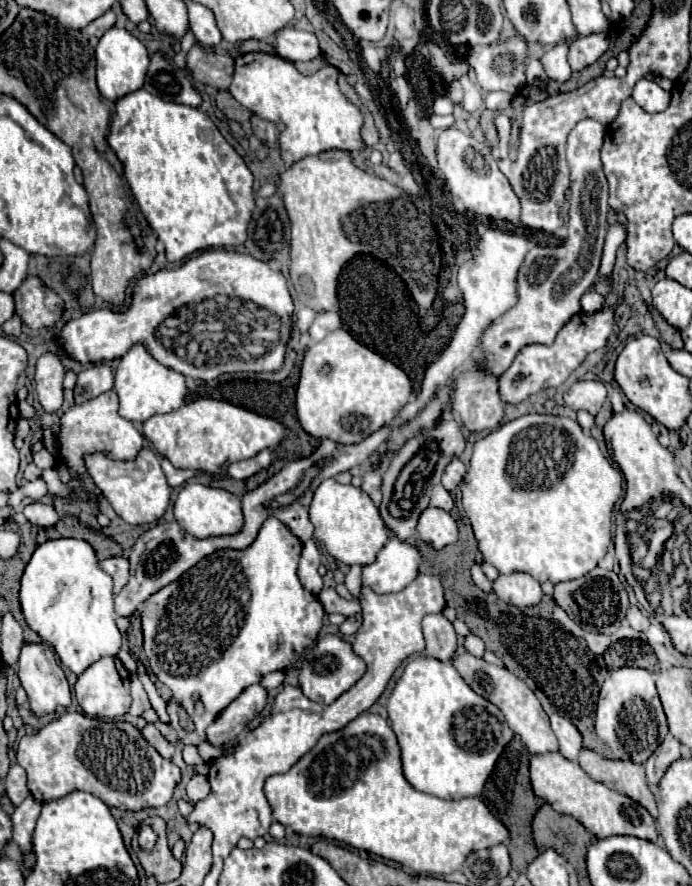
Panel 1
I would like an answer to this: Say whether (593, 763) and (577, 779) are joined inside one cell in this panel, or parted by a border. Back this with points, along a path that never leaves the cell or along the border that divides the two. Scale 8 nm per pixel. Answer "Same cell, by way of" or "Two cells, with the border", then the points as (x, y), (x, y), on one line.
Two cells, with the border (577, 761), (580, 763), (582, 770), (592, 780), (602, 782), (608, 788), (616, 790), (620, 794), (626, 794), (626, 796), (630, 796), (634, 800)

